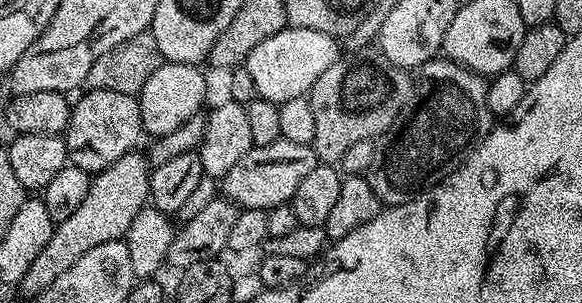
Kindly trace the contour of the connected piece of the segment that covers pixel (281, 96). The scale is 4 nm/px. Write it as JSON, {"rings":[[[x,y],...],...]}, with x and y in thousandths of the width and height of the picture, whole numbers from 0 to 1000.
{"rings":[[[485,96],[474,116],[454,129],[433,165],[419,205],[426,248],[433,248],[433,274],[440,274],[440,300],[452,333],[476,333],[524,320],[533,294],[577,208],[584,185],[582,139],[570,116],[557,116],[557,102],[529,102],[527,96]]]}

